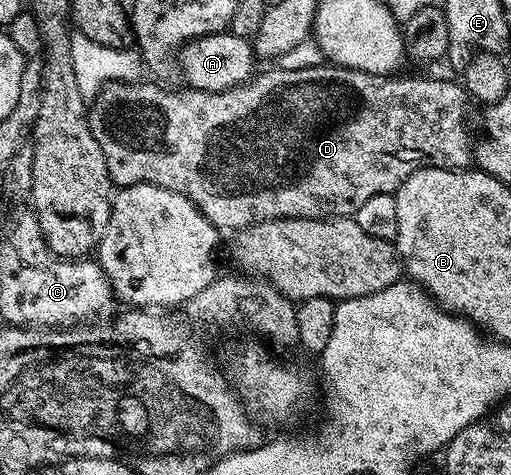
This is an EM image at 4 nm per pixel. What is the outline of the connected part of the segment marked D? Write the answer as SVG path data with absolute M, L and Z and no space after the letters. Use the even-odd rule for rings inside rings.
M272 66L269 72L257 71L252 79L221 92L207 92L185 87L184 92L171 92L156 84L136 84L137 82L113 82L105 84L91 97L88 109L88 128L94 134L102 154L106 158L108 178L113 185L129 188L135 184L157 184L166 190L174 190L190 202L204 217L221 230L248 228L263 220L326 220L338 216L355 217L358 206L366 203L366 198L374 194L395 193L410 174L420 168L467 169L474 160L474 140L468 137L468 124L464 115L468 112L469 101L463 83L452 80L415 80L412 76L375 76L362 70L339 66L317 66L286 70Z

